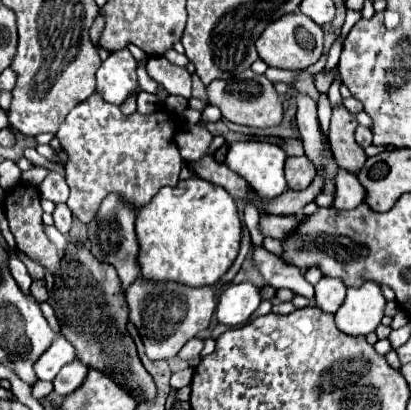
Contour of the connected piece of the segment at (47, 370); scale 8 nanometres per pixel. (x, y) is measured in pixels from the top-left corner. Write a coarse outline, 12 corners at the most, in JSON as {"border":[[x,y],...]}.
{"border":[[58,335],[34,363],[42,381],[52,381],[74,357],[74,347]]}

